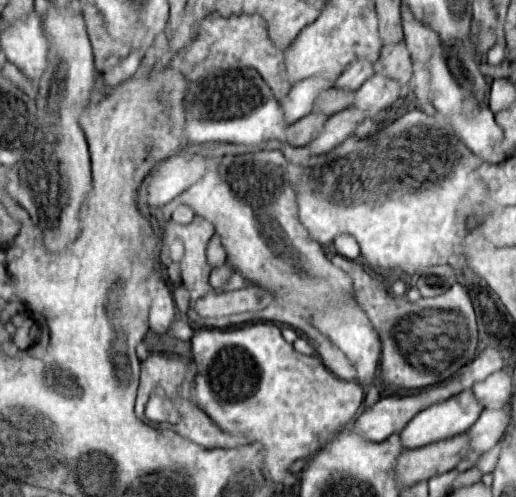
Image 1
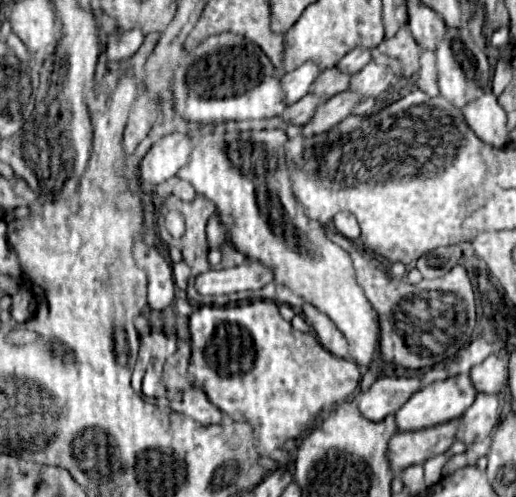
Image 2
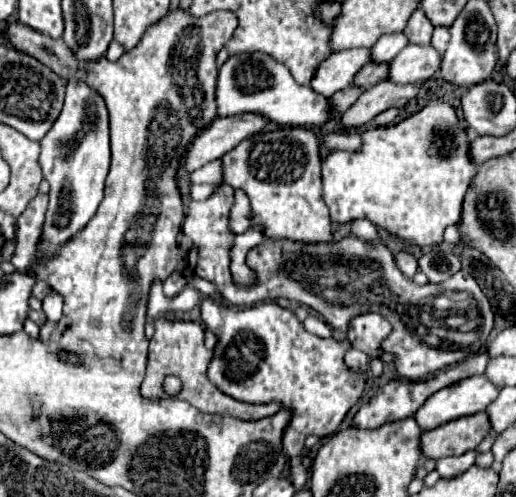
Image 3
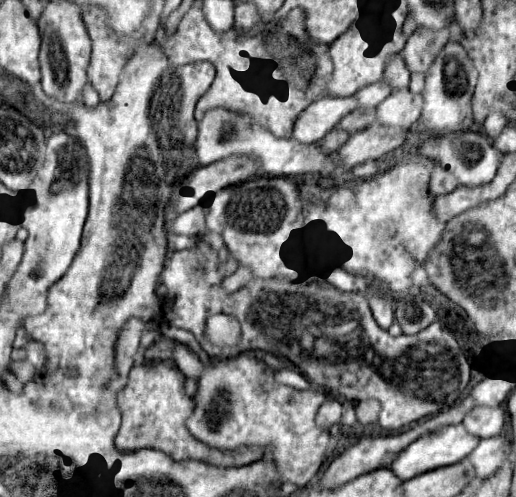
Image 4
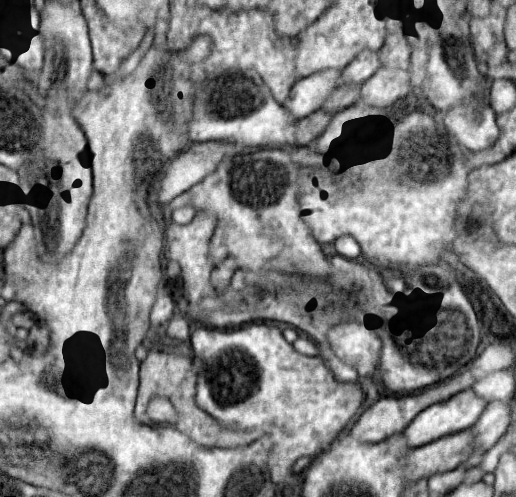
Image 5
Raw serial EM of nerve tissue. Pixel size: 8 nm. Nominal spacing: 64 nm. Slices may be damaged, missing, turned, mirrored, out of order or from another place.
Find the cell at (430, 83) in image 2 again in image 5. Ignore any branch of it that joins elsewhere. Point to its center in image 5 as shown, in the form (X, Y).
(418, 67)

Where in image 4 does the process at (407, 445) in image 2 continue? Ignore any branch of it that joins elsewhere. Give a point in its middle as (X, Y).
(444, 484)

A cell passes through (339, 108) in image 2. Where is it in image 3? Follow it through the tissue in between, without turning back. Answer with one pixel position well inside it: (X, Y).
(385, 95)

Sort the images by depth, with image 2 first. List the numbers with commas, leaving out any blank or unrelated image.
2, 1, 5, 3, 4

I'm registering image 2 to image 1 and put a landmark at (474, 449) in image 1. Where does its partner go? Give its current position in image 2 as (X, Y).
(470, 431)

